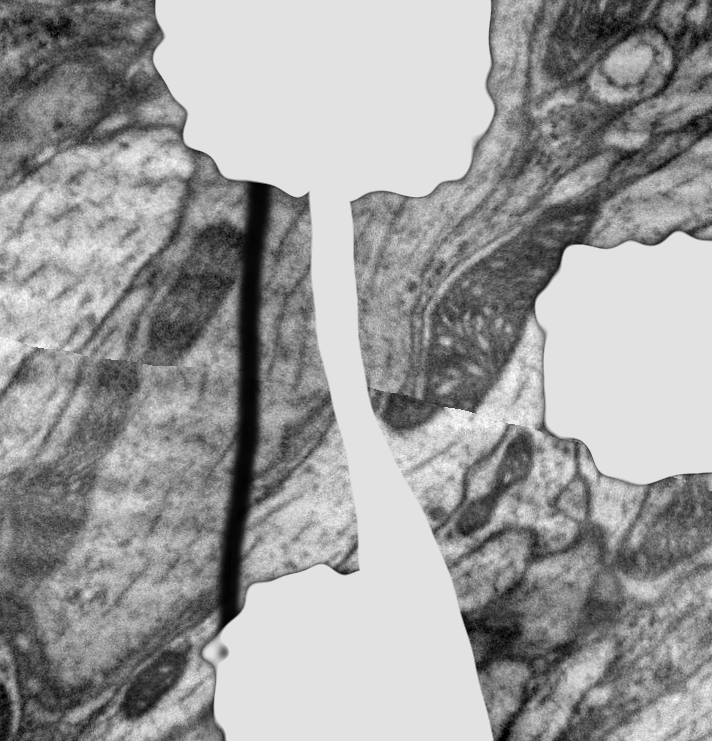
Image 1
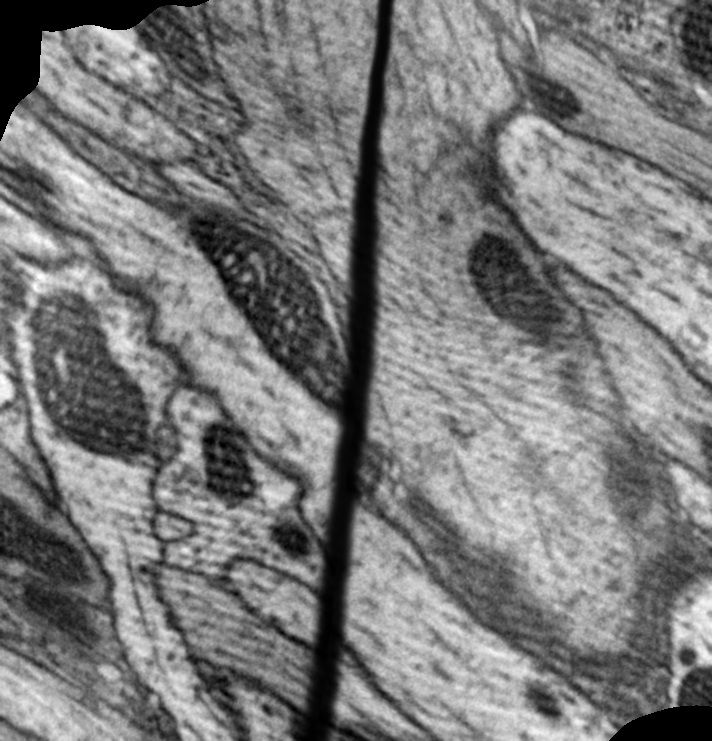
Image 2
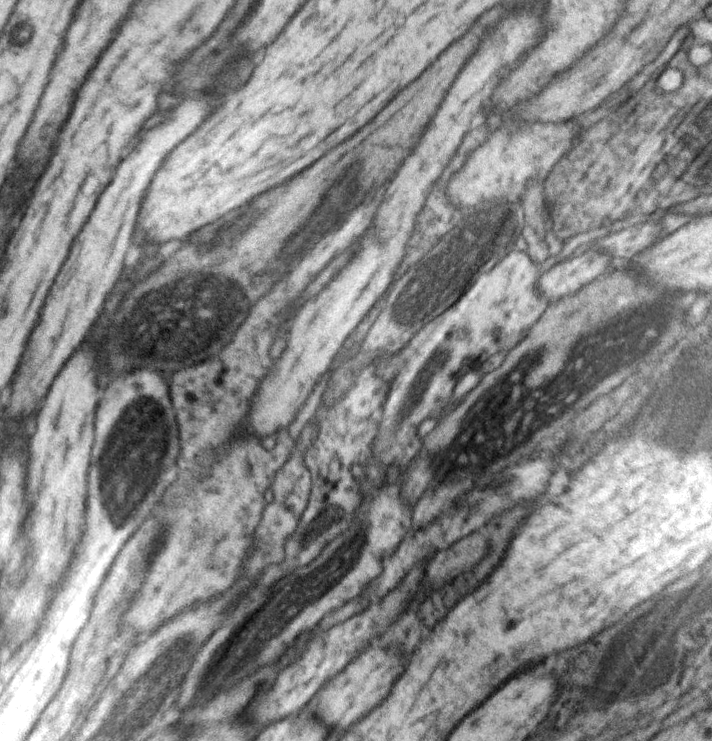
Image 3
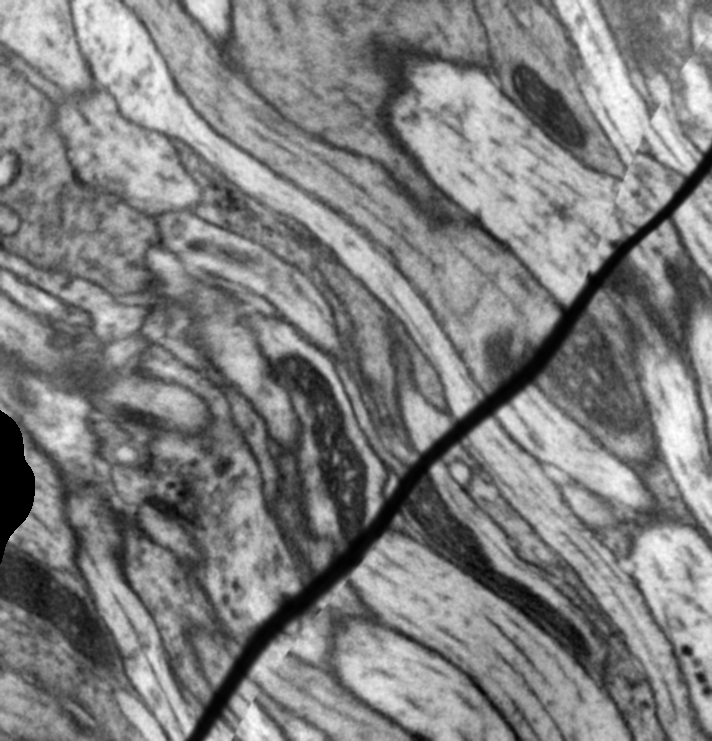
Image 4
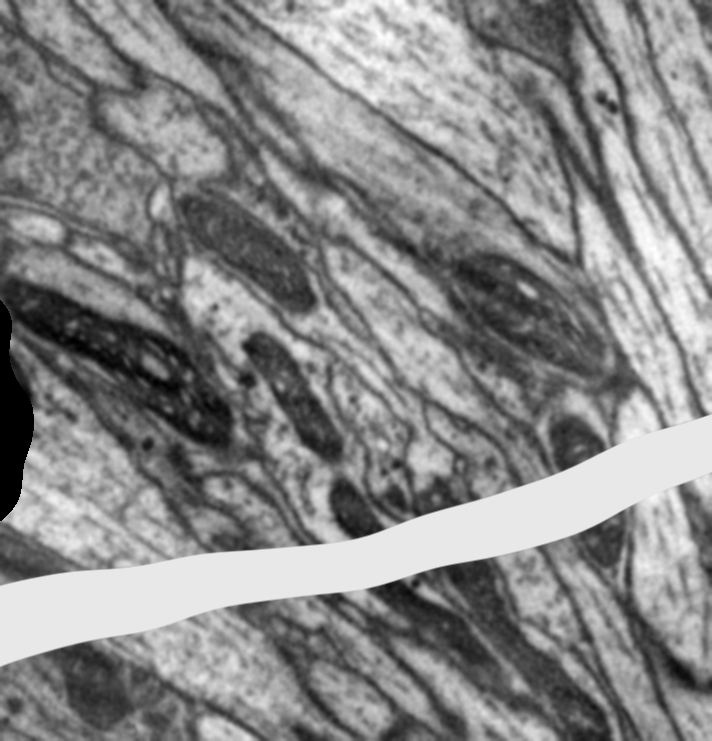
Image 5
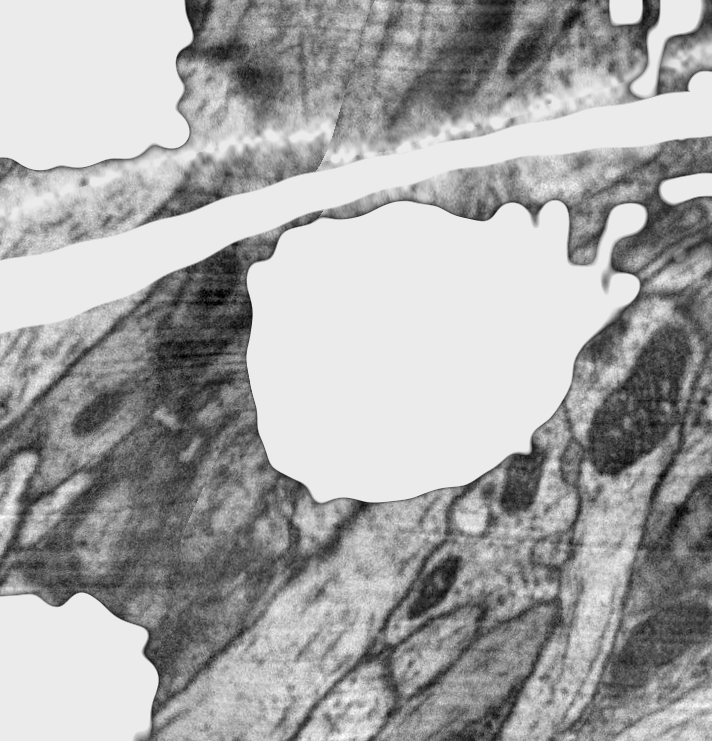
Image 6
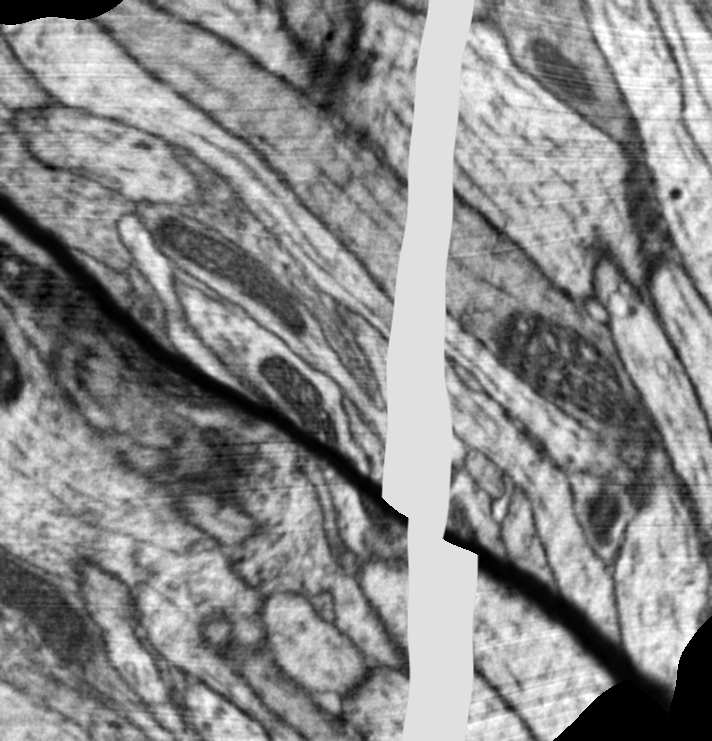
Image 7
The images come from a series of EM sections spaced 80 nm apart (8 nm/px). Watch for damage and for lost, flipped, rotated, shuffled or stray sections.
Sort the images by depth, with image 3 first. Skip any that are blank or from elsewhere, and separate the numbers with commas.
3, 5, 7, 4, 6, 2, 1

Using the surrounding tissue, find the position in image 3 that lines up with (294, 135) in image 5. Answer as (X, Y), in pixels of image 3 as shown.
(409, 161)

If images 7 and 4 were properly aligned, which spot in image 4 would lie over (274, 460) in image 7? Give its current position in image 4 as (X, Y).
(227, 488)

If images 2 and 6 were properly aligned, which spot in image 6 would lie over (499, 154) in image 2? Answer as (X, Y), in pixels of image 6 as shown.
(202, 106)

